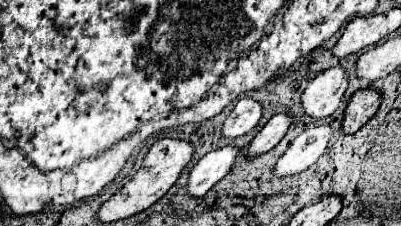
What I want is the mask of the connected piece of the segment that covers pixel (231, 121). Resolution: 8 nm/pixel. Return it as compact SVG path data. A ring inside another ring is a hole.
M240 97L232 109L232 113L228 115L228 119L224 121L222 133L230 139L240 137L248 131L252 131L258 121L262 117L262 103L258 103L252 97Z

